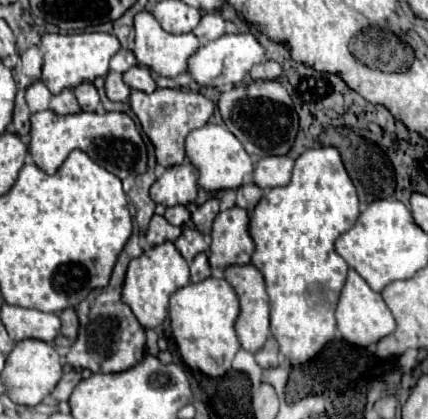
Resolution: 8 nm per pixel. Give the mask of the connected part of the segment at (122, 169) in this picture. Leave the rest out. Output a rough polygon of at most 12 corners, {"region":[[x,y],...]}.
{"region":[[127,113],[31,115],[29,153],[55,173],[73,149],[125,179],[147,171]]}

